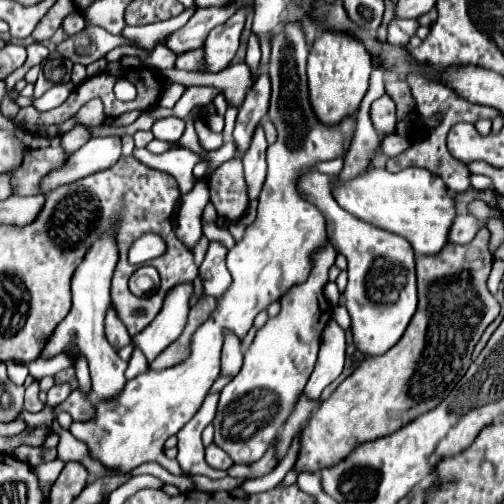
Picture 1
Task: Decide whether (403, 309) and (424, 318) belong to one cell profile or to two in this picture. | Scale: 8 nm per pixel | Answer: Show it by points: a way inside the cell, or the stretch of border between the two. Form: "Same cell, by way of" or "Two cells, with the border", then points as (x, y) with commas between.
Two cells, with the border (366, 356), (379, 356), (388, 352), (402, 338), (408, 324), (412, 321), (418, 307), (417, 276), (415, 273), (416, 256)

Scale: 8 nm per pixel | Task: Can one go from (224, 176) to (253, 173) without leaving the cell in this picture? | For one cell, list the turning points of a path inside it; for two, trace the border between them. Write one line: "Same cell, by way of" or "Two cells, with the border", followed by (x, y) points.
Two cells, with the border (241, 158), (243, 162), (244, 180), (247, 186), (249, 201)

